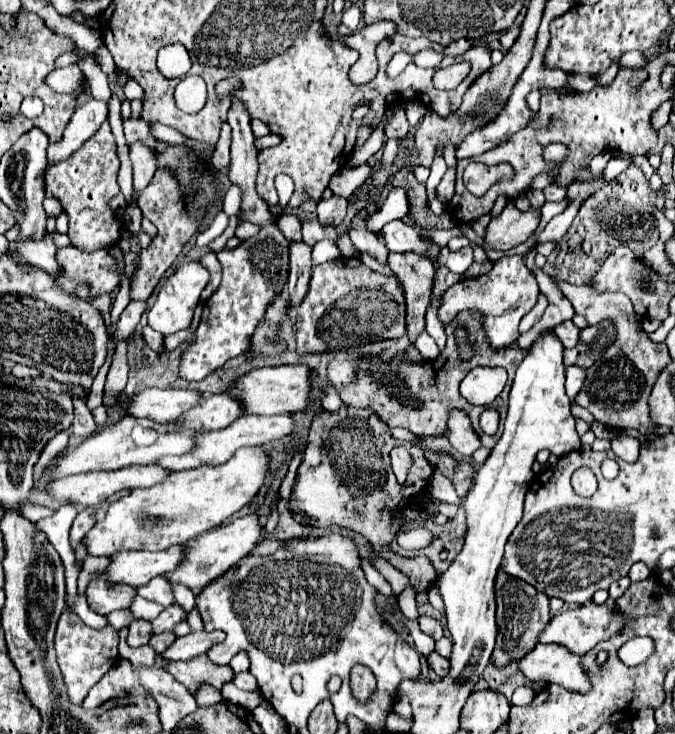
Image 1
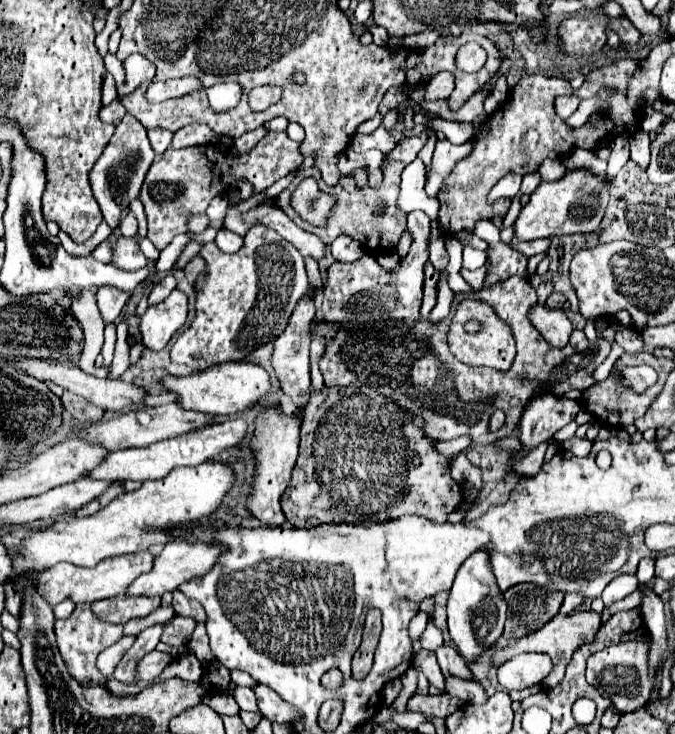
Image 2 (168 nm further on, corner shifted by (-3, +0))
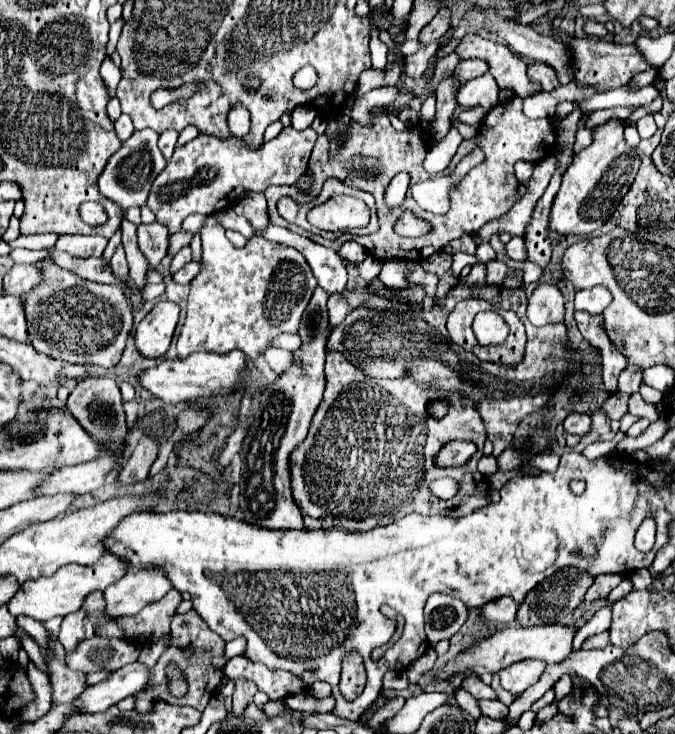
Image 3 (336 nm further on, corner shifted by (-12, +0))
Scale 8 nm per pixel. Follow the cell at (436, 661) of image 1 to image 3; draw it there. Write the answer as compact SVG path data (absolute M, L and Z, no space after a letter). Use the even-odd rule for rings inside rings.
M484 700L484 702L478 702L482 712L490 718L502 718L504 714L508 714L508 706L504 706L500 700Z

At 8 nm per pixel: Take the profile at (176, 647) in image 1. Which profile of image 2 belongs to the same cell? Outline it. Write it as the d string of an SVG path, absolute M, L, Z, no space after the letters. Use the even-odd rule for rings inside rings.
M153 650L153 652L149 652L149 654L139 662L139 666L137 666L137 676L139 676L139 680L145 680L145 682L155 680L155 678L165 670L165 666L171 664L171 662L173 662L173 656L171 656L171 654Z

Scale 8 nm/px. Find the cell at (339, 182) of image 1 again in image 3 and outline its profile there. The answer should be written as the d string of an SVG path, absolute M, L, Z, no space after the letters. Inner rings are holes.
M472 108L472 110L466 110L460 114L460 122L462 124L482 124L484 114L486 114L484 108Z

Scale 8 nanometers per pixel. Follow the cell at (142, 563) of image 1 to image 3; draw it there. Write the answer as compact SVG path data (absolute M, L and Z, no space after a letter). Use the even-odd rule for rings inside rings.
M106 554L104 558L100 558L100 562L96 562L96 566L80 566L80 564L66 564L60 570L56 570L56 574L46 576L46 578L36 578L36 580L28 580L24 582L24 588L20 588L20 592L8 602L8 612L18 618L18 616L30 616L38 622L46 622L54 616L66 616L74 610L78 610L84 602L84 598L94 592L94 590L106 590L112 582L120 580L124 574L128 572L128 566L112 556Z

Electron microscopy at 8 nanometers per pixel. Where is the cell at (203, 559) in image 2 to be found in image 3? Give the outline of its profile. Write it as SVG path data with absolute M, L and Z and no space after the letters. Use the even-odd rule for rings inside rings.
M128 570L120 582L114 582L104 590L104 612L112 620L134 616L146 604L160 600L170 588L170 580L160 570Z

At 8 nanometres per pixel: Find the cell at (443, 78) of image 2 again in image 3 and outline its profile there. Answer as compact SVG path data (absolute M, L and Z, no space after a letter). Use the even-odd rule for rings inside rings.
M480 58L462 60L454 70L454 84L456 84L456 88L460 88L468 80L484 76L486 72L488 72L488 62L480 62Z

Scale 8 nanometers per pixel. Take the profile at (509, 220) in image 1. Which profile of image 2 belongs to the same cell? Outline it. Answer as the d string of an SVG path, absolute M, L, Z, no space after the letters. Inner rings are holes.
M571 170L557 182L541 182L529 196L529 202L521 208L513 230L517 240L551 238L555 234L583 234L593 232L607 208L609 182L603 176L593 176L589 170Z

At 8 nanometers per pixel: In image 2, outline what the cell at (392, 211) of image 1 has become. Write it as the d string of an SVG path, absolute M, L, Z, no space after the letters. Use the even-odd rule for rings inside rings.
M413 160L405 166L401 176L401 192L397 198L397 208L401 208L405 214L413 210L423 210L429 214L431 220L437 218L439 202L435 198L429 198L423 192L425 186L425 166L421 160Z

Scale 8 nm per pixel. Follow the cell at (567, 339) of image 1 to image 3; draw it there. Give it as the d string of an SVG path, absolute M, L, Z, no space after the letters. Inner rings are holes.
M536 284L532 296L528 298L528 320L534 326L564 322L564 300L554 284Z

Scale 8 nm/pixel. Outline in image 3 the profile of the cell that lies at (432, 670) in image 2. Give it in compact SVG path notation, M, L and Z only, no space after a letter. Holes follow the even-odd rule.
M458 690L458 692L454 692L454 698L456 698L458 706L460 706L462 710L466 710L472 718L480 718L482 710L480 710L478 702L476 702L476 700L466 692L466 690Z

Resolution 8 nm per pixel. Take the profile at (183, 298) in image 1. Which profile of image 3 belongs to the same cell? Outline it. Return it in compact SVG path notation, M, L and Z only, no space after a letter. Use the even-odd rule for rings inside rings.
M160 302L136 326L134 344L144 358L160 358L166 354L174 328L180 318L180 308L174 302Z

